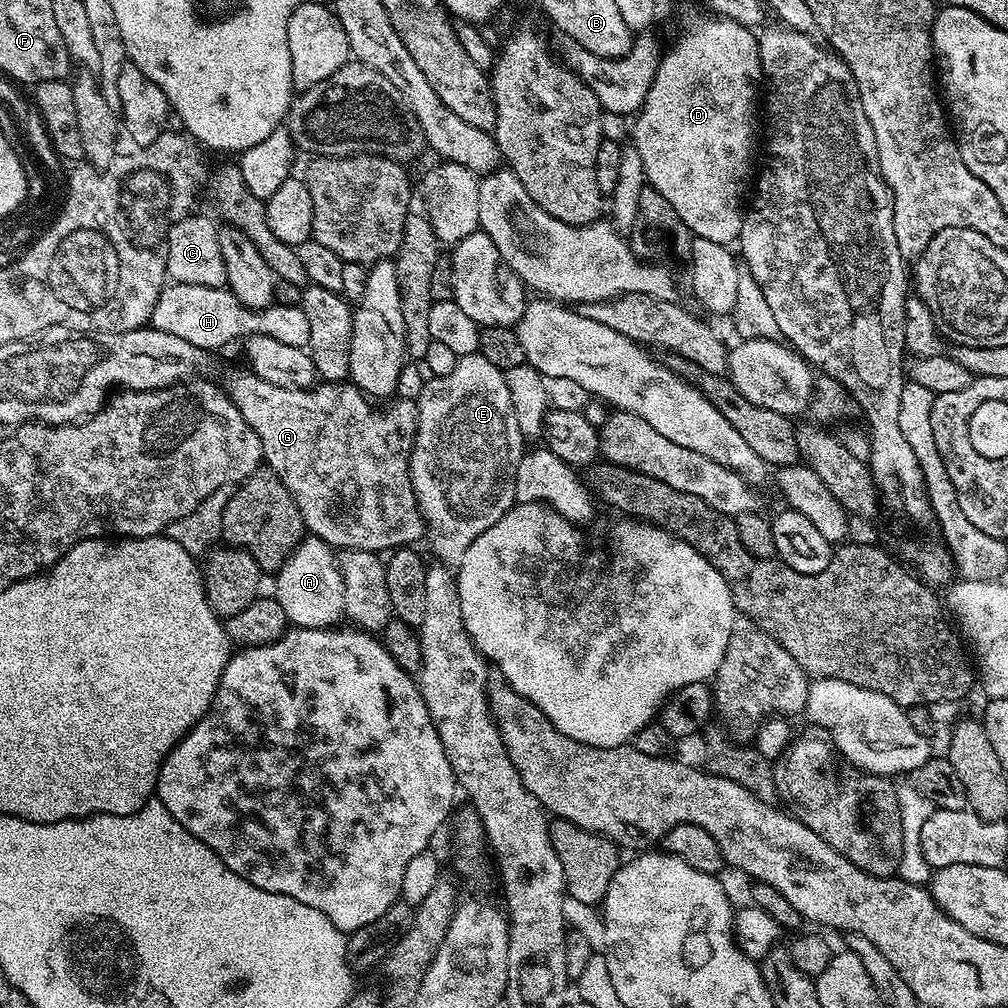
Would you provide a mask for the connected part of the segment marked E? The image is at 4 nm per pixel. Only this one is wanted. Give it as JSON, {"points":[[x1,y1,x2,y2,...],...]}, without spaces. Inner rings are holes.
{"points":[[479,354,459,357,455,363,445,376,434,377,418,395,416,440,408,458,414,498,426,525,426,544,432,547,433,557,451,570,459,569,470,542,482,530,490,530,517,503,518,462,526,451,526,437,518,426,503,371]]}

